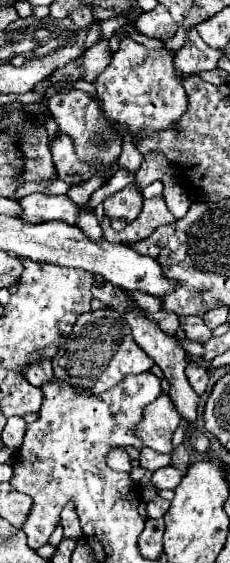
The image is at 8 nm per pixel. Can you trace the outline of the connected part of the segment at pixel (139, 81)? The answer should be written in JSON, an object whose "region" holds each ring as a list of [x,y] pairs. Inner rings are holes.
{"region":[[[125,38],[121,42],[105,72],[97,76],[95,88],[103,104],[103,114],[109,120],[127,126],[135,136],[149,136],[153,132],[165,130],[167,126],[177,122],[187,108],[187,94],[183,90],[183,84],[175,76],[173,54],[165,48],[147,50],[133,38]]]}

